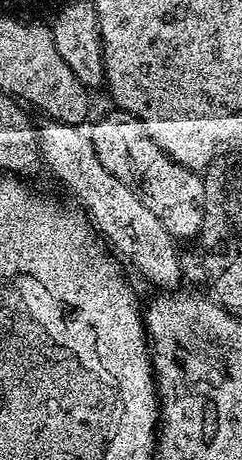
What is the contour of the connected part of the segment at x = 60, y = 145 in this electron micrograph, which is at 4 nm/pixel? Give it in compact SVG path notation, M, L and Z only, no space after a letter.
M43 120L36 129L39 160L48 167L49 171L70 191L75 199L84 207L85 212L95 227L95 230L122 255L128 255L131 263L139 273L150 283L164 291L175 290L179 285L182 269L178 251L175 247L175 238L171 236L160 219L149 211L136 195L132 194L124 183L112 175L110 171L96 157L95 148L92 147L89 132L81 126L62 124L59 121Z

